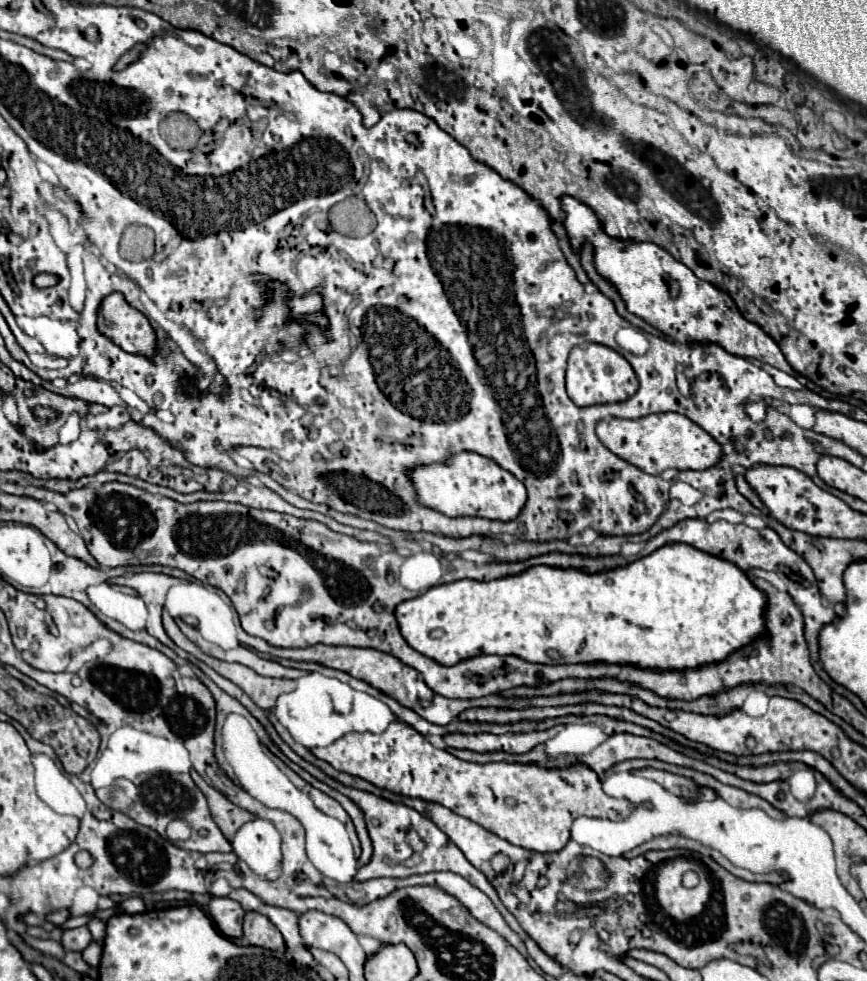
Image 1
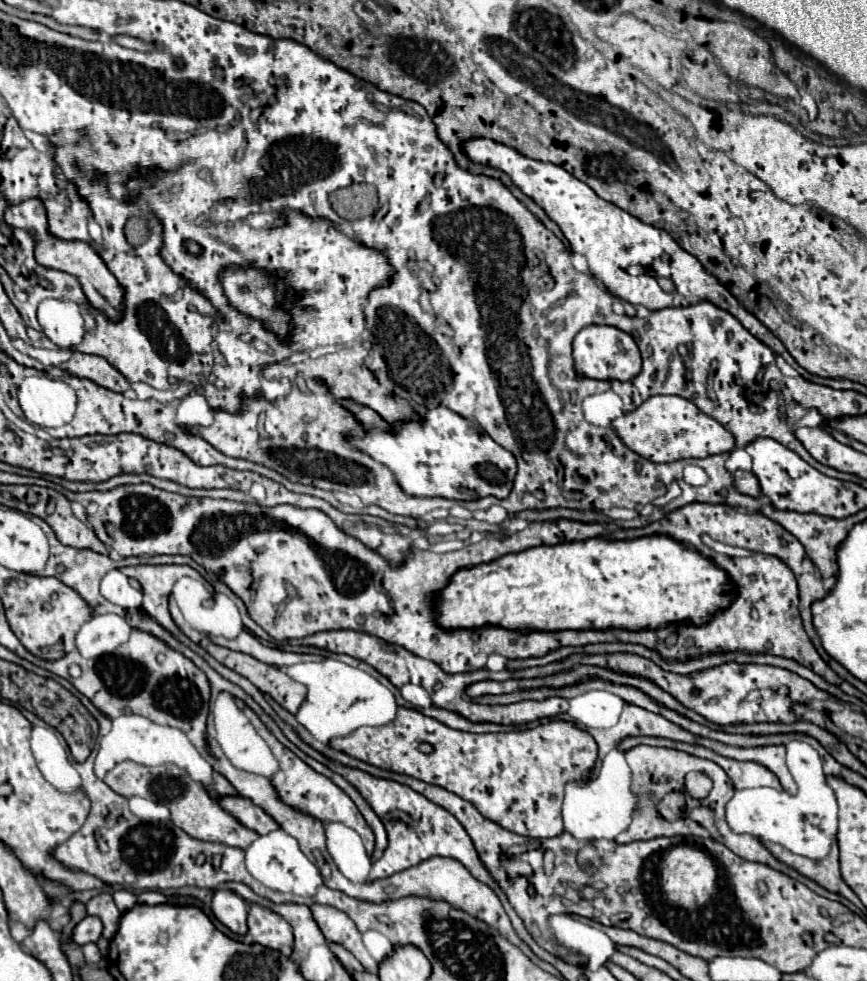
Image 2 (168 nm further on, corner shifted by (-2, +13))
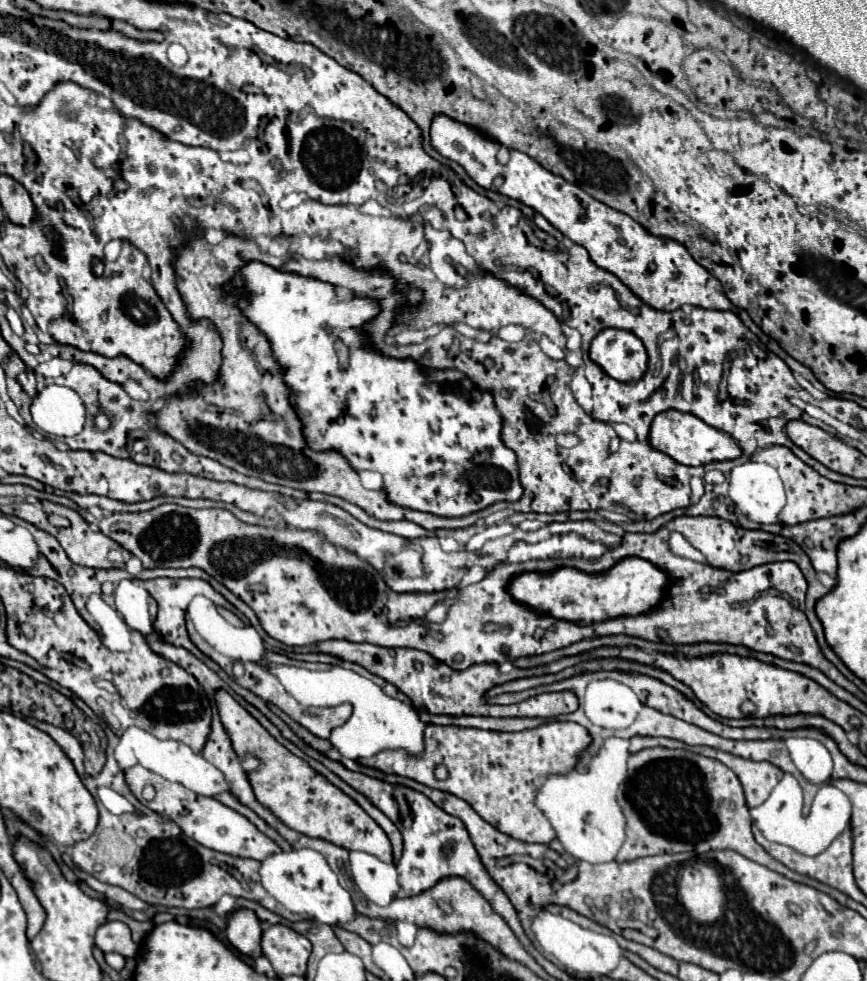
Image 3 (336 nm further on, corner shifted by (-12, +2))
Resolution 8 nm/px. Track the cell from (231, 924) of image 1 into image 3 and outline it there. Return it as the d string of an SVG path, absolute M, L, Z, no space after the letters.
M248 909L236 911L228 921L226 937L242 955L252 959L262 955L262 949L260 949L262 923L254 915L254 911L248 911Z

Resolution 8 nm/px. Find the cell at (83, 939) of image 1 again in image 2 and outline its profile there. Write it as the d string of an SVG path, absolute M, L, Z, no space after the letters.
M86 916L80 924L74 926L72 940L82 946L88 942L96 942L102 936L102 920L98 916Z

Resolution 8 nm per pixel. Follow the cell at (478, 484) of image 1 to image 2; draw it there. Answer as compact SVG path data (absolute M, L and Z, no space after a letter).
M342 400L342 404L368 428L362 438L350 440L350 444L372 456L376 462L386 464L406 494L476 500L486 496L508 498L512 492L518 472L514 454L496 444L474 420L466 420L448 408L434 408L424 412L424 424L398 424L394 434L390 434L388 424L370 408L350 400Z

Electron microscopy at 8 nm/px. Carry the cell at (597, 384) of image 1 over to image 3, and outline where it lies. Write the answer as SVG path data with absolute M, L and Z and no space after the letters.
M624 329L600 331L590 345L590 359L616 381L638 381L648 367L642 341Z

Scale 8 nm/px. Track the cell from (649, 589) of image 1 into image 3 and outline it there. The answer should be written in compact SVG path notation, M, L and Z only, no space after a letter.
M628 557L604 575L586 575L568 567L554 573L524 573L510 583L508 591L516 601L526 603L536 611L548 613L556 619L590 625L618 615L640 615L644 611L652 611L652 607L664 599L664 589L668 583L668 575L652 563L638 557Z

